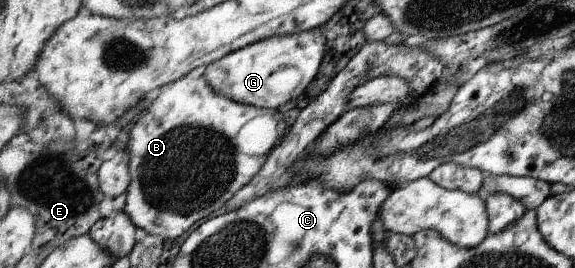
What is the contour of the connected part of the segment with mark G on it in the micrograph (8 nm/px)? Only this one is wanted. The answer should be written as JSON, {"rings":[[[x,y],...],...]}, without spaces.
{"rings":[[[317,30],[275,35],[228,54],[209,65],[204,74],[216,88],[217,94],[246,105],[279,108],[299,96],[309,82],[315,80],[322,65],[323,52],[325,40]]]}

